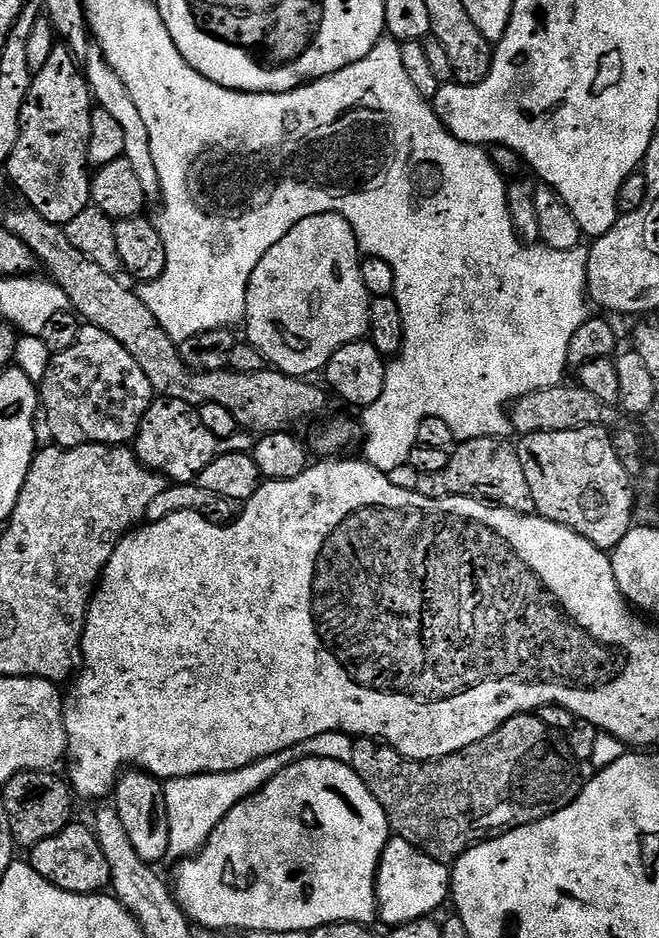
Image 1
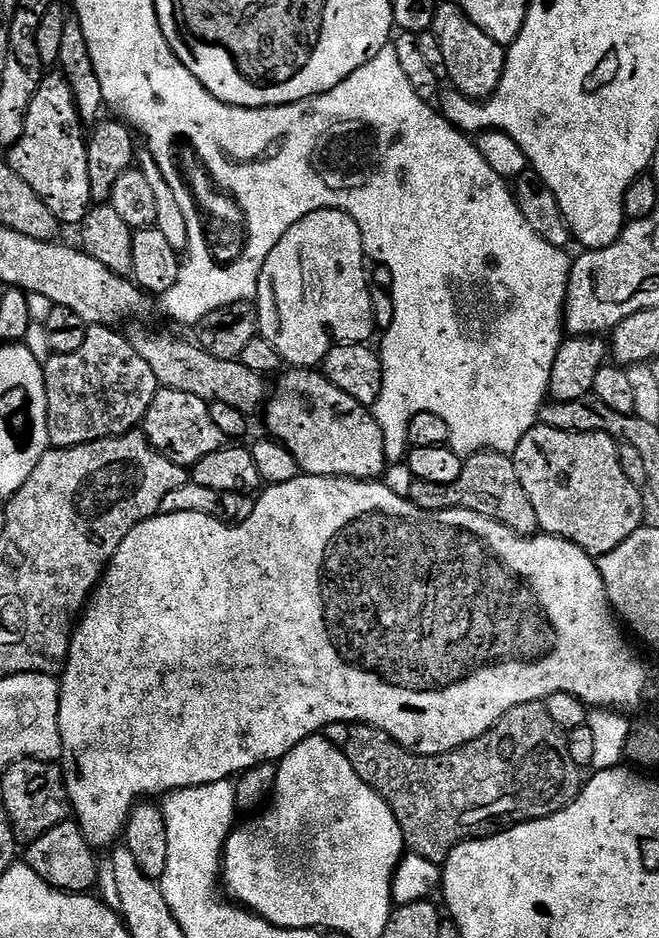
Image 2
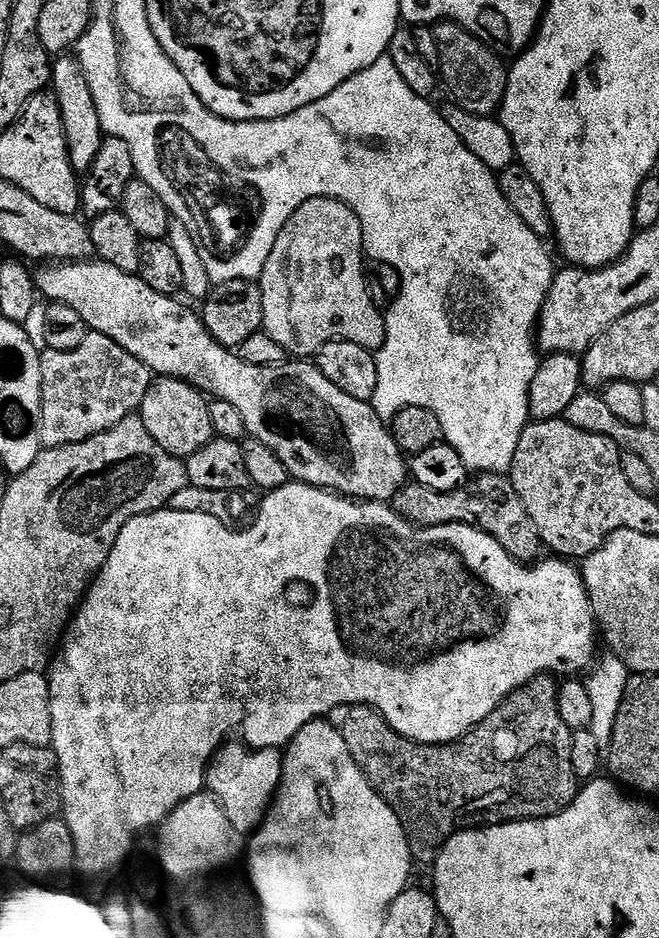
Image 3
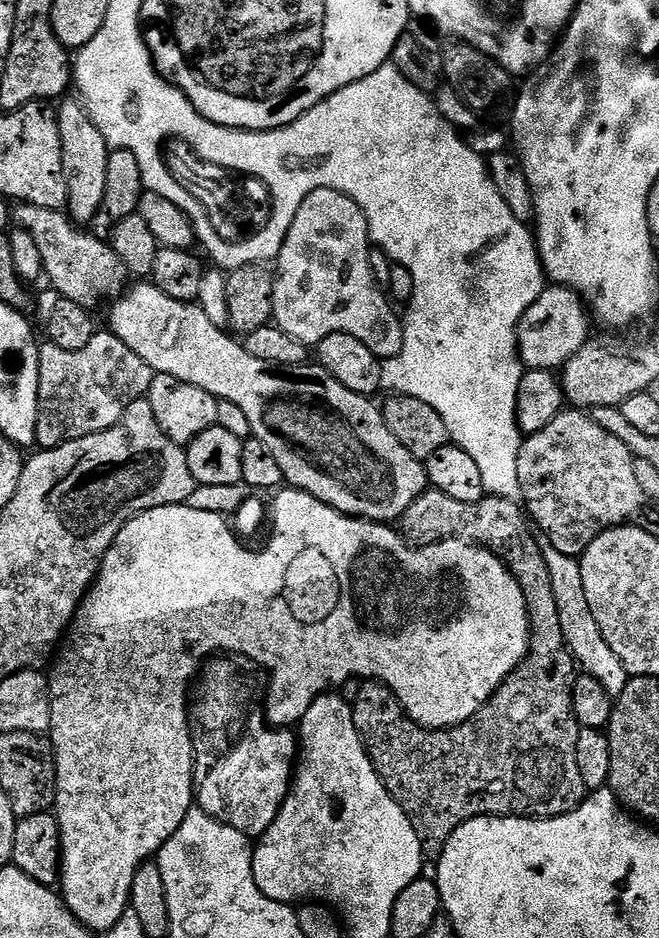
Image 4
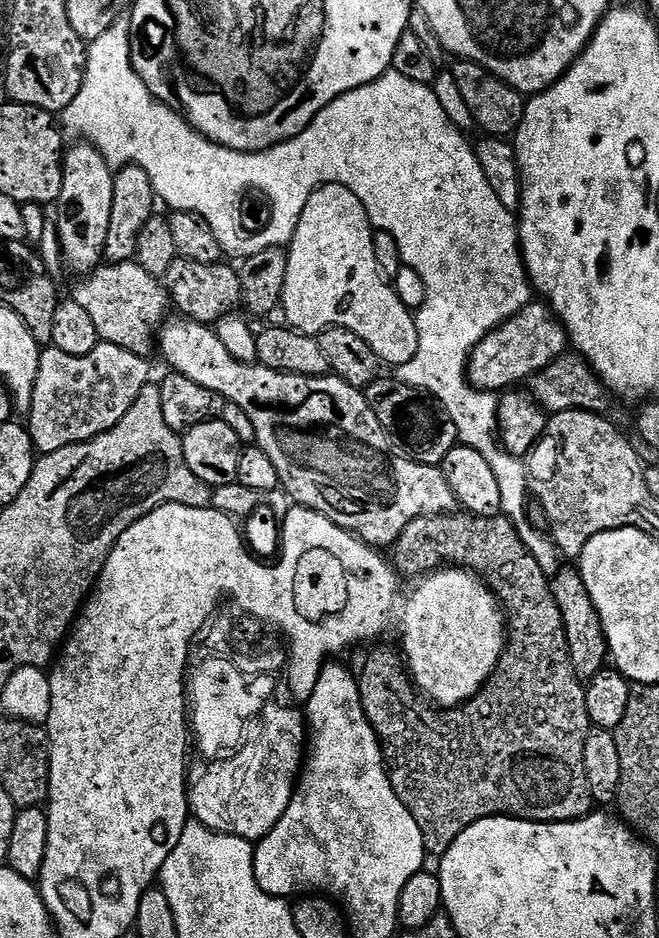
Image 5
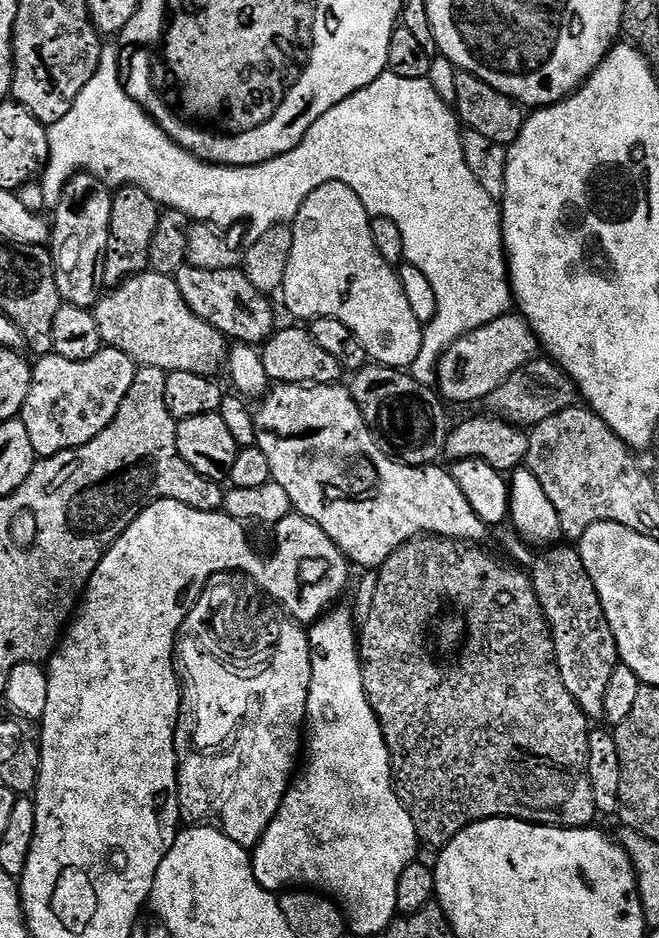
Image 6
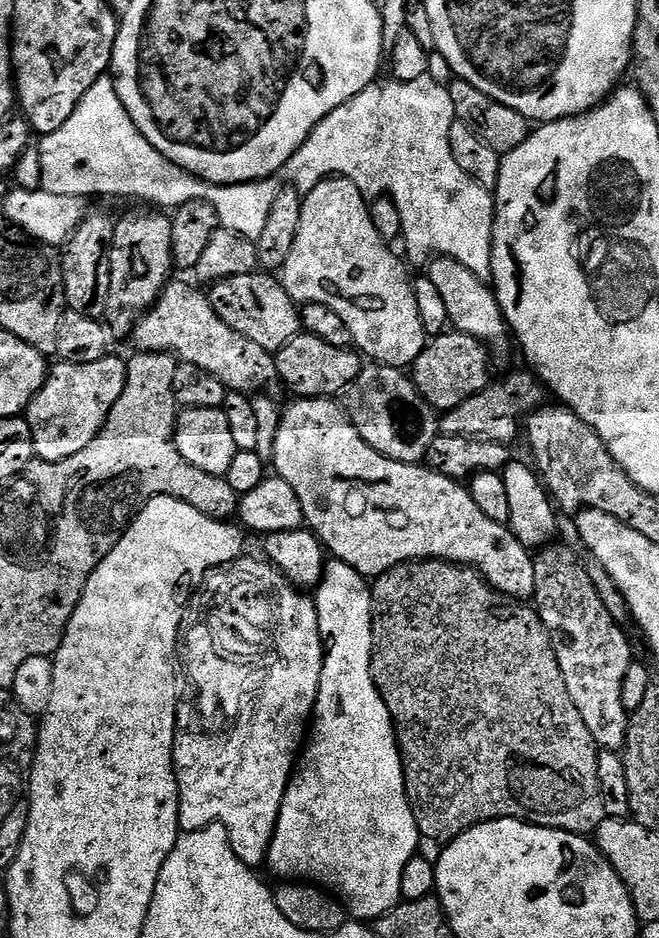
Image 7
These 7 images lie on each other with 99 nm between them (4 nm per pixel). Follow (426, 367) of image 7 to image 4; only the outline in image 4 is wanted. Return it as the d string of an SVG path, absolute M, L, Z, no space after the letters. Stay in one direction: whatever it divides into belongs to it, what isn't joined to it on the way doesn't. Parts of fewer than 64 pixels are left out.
M563 286L545 287L538 302L534 302L534 306L522 314L522 322L516 328L516 350L521 364L525 369L537 368L543 372L563 369L564 364L570 362L570 358L574 358L574 354L578 354L578 350L582 350L582 346L589 340L588 320L590 321L589 309L577 292Z

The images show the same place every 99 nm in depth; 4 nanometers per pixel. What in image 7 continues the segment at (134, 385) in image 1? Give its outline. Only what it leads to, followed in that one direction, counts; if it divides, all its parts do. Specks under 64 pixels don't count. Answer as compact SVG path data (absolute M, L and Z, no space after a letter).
M107 354L101 360L90 362L89 364L70 364L65 362L57 363L49 371L48 381L40 387L38 394L29 402L26 409L26 419L30 426L32 435L32 450L39 459L46 461L48 464L57 464L66 458L74 458L78 450L86 450L90 442L102 430L114 402L122 394L126 386L127 363L123 359L119 360L113 354Z

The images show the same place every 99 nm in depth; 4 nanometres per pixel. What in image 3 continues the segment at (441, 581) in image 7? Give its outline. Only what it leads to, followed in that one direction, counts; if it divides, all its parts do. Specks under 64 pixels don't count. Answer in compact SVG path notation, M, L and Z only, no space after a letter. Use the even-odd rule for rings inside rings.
M486 472L477 475L467 486L453 492L430 490L430 486L409 482L404 485L394 504L400 515L417 526L474 524L494 537L516 560L536 562L541 559L542 545L538 526L534 526L534 518L530 518L526 506L522 506L522 498L518 498L507 475ZM545 674L535 676L529 684L523 684L518 691L512 692L505 698L486 719L467 732L461 740L455 740L449 744L419 744L394 730L378 710L369 708L366 704L358 704L350 710L350 719L342 730L346 742L350 746L350 754L354 762L364 771L364 777L371 782L373 788L380 793L380 797L389 804L398 814L402 822L404 832L408 835L408 844L412 847L413 857L424 864L431 865L435 861L437 852L444 847L444 841L454 832L465 828L475 828L477 826L491 826L493 824L507 824L514 820L545 820L547 816L557 816L563 808L569 808L574 802L578 791L578 781L574 774L574 762L572 761L572 734L574 729L566 726L562 720L562 710L560 709L560 689L557 681L551 675Z

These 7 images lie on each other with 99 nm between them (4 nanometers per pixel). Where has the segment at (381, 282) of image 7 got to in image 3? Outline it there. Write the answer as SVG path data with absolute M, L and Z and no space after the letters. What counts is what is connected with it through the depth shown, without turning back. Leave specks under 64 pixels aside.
M310 198L306 202L302 202L302 206L298 206L298 210L294 210L290 222L286 222L282 234L278 234L278 238L274 242L274 250L270 254L258 281L262 290L262 306L264 307L263 331L268 332L270 338L274 338L274 342L278 342L278 346L282 346L296 358L315 357L316 353L322 350L322 346L331 340L349 340L350 342L358 342L358 346L363 348L379 350L386 342L385 313L378 306L374 306L374 298L370 298L369 277L364 276L364 264L366 265L364 235L362 234L362 222L356 217L356 212L350 210L348 204L343 204L341 200L334 198Z

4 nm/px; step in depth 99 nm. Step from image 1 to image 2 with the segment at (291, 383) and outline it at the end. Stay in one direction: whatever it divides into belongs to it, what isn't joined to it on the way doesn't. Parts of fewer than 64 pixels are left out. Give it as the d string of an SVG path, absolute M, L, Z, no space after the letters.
M136 328L127 333L129 342L142 354L146 366L154 370L157 385L172 390L183 390L186 394L195 394L206 401L226 402L226 406L234 406L234 410L242 410L245 414L259 413L266 403L265 377L250 370L239 360L223 360L214 358L199 343L179 340L176 336L167 336L164 332L147 332L144 328Z

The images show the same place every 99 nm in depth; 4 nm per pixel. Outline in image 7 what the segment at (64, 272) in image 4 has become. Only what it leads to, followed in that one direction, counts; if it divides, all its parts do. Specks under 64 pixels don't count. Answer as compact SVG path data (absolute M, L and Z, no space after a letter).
M175 280L164 285L156 303L136 321L130 333L135 347L142 352L171 352L183 363L214 374L225 389L234 392L248 394L251 388L268 390L272 383L275 385L278 380L275 355L226 326L203 291L184 280Z

